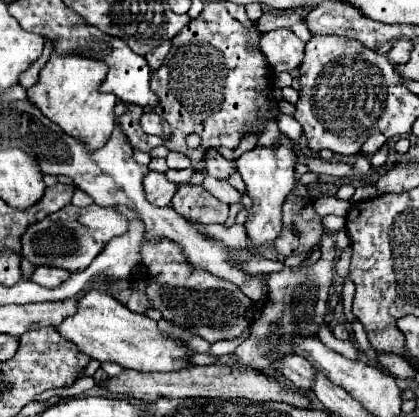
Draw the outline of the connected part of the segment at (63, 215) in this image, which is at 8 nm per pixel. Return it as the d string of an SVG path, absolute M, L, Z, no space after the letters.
M98 204L90 206L64 206L54 216L46 216L44 220L28 226L22 234L22 246L24 256L36 264L36 266L50 266L50 268L64 268L68 272L82 272L90 266L90 262L104 250L104 246L116 238L124 236L128 232L130 220L118 212L116 206L102 208Z

